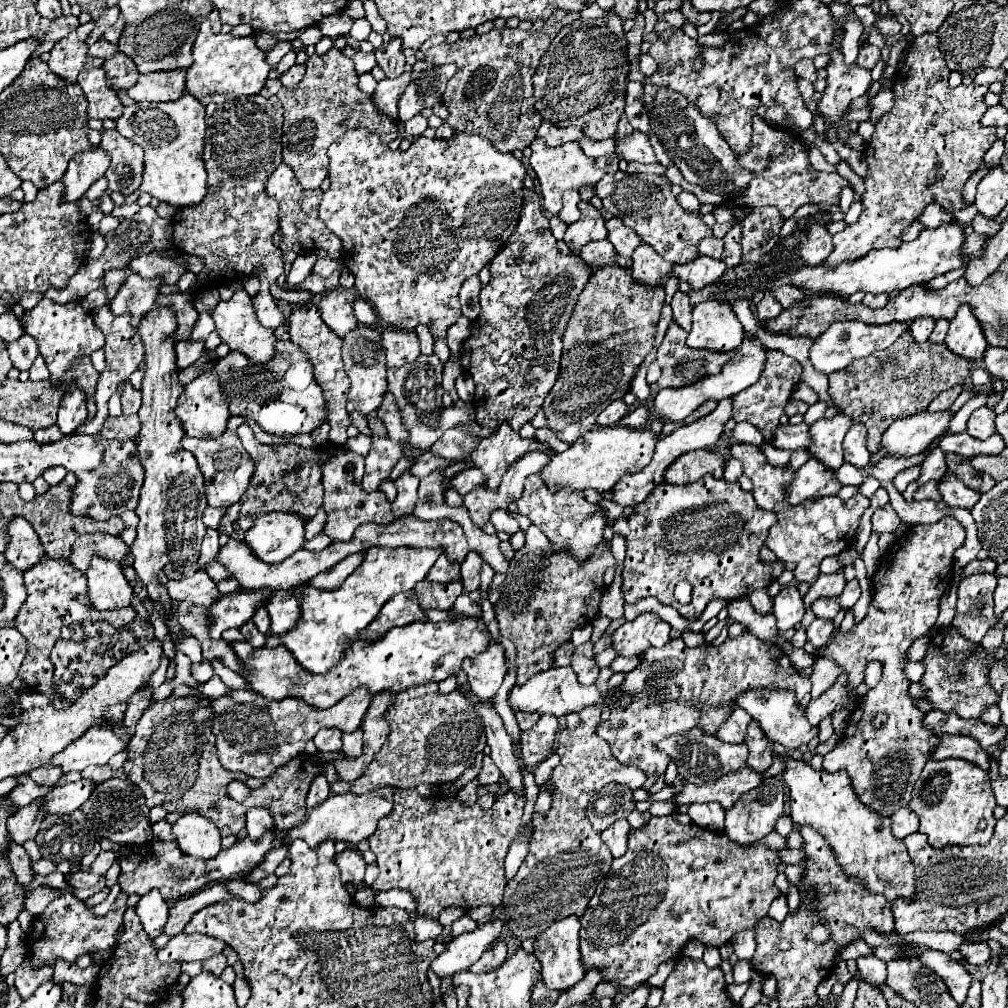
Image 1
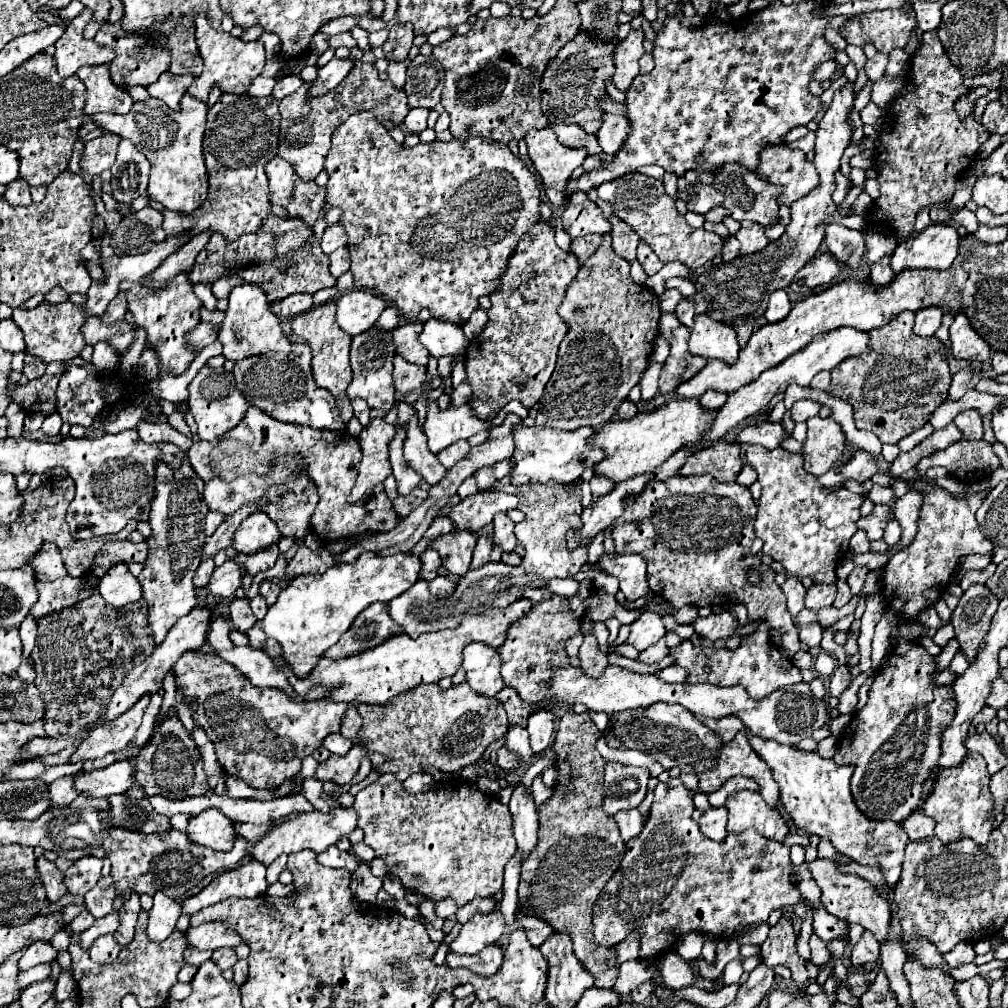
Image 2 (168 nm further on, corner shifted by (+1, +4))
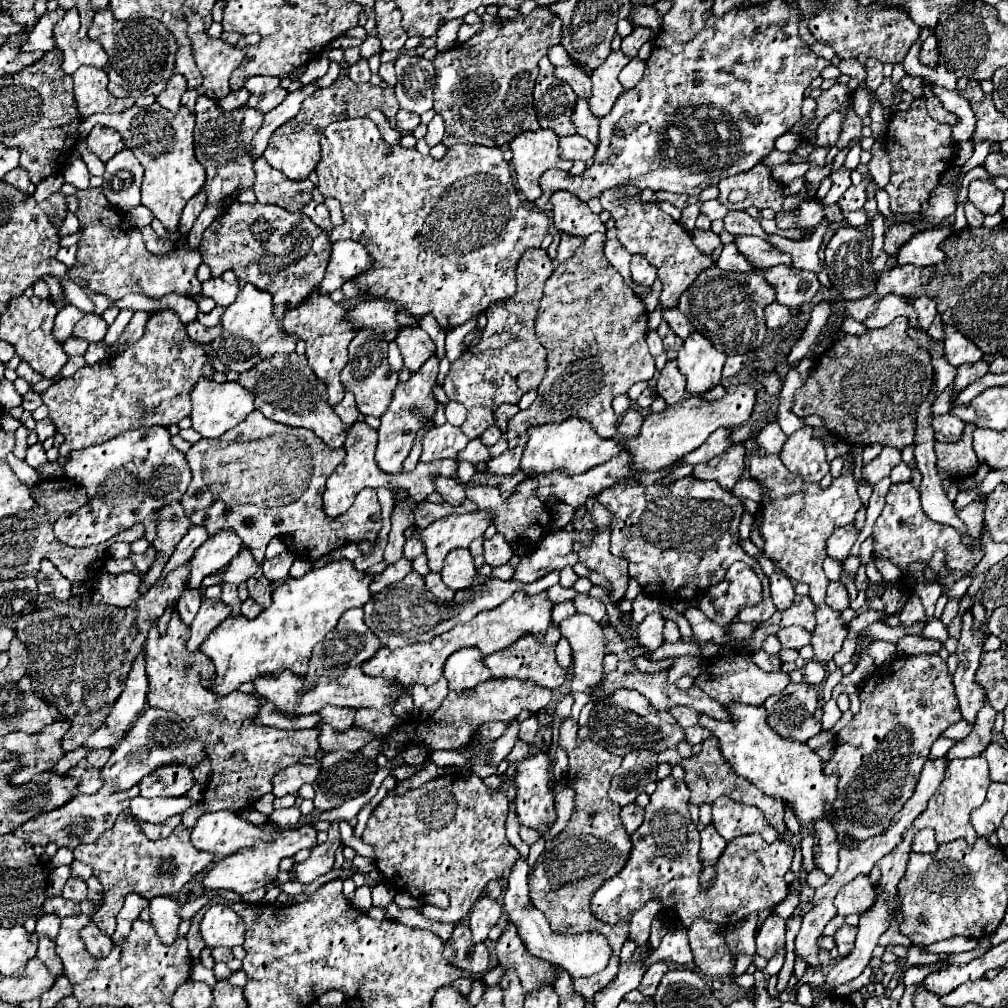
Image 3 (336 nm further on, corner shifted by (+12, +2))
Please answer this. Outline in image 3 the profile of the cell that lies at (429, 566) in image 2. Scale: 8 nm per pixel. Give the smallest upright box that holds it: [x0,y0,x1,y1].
[371,558,411,594]

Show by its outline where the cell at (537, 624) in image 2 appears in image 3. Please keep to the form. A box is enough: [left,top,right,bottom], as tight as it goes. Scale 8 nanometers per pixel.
[483,624,567,688]

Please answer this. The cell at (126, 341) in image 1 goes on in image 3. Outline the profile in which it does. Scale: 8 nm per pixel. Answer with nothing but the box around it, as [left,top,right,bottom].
[63,338,87,356]

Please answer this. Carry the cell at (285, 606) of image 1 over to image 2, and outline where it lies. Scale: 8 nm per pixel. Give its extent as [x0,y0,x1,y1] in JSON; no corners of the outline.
[260,580,280,606]

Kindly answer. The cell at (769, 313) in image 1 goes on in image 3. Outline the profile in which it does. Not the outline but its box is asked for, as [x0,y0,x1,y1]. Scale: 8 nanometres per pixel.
[765,302,791,330]

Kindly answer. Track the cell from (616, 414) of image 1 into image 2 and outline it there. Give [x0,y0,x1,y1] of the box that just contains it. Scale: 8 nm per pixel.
[616,400,638,420]

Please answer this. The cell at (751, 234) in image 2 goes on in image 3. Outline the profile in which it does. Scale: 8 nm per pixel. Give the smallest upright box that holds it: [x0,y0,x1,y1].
[735,236,793,268]

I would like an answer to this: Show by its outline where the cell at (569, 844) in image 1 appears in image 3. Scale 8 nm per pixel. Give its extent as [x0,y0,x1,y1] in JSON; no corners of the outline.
[529,718,633,1000]

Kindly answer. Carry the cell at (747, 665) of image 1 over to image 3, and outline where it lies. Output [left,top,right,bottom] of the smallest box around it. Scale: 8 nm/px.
[697,653,789,706]

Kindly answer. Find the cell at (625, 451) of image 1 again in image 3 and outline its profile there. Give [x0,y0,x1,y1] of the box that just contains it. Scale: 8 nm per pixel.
[625,384,757,470]

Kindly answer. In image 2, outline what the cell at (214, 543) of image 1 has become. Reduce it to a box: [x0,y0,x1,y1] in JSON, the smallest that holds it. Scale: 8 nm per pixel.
[194,556,214,586]

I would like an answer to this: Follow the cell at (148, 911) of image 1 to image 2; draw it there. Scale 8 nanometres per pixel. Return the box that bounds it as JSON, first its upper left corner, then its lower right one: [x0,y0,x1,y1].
[148,892,180,940]

